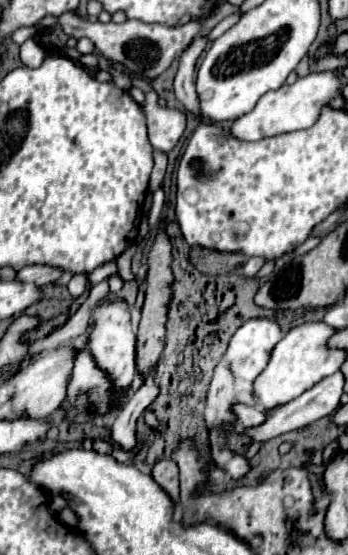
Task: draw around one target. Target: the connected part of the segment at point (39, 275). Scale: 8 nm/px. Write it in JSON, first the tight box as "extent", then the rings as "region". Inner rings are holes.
{"extent":[16,264,62,288],"region":[[[34,264],[34,266],[26,266],[26,268],[18,270],[18,272],[16,272],[16,280],[20,280],[20,282],[30,282],[30,284],[42,288],[42,286],[46,286],[46,284],[56,282],[56,280],[60,278],[60,274],[62,274],[60,268],[36,266],[36,264]]]}

